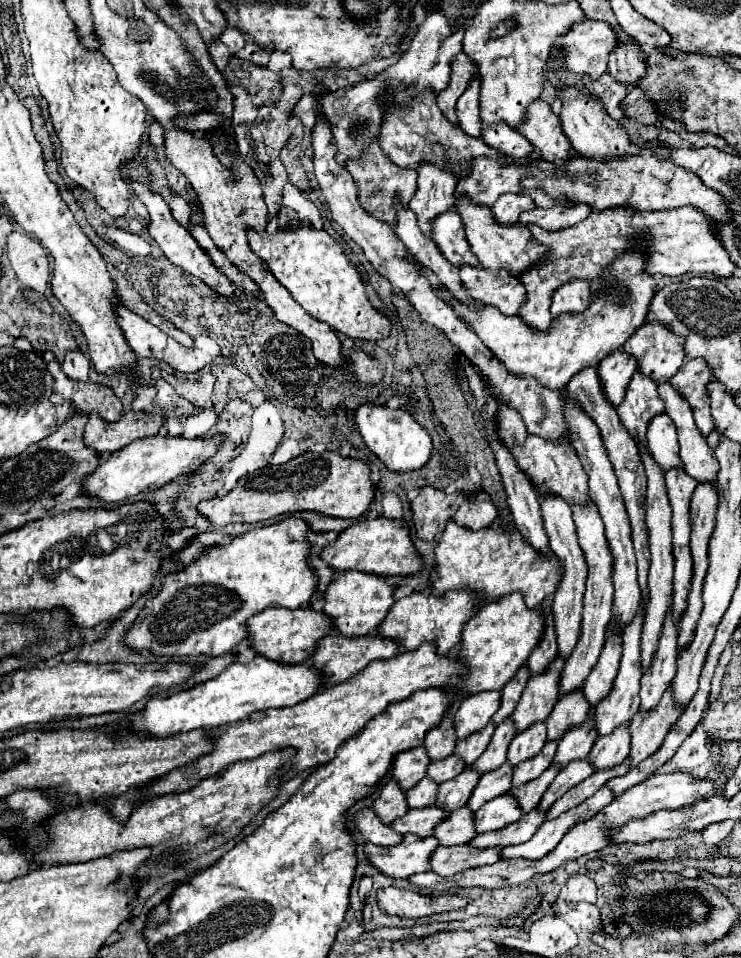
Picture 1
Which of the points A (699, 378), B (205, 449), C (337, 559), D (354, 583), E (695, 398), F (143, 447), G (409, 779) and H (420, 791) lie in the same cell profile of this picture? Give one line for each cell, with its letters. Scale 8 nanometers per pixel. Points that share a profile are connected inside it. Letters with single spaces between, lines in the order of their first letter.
A E
B F
C
D
G
H

